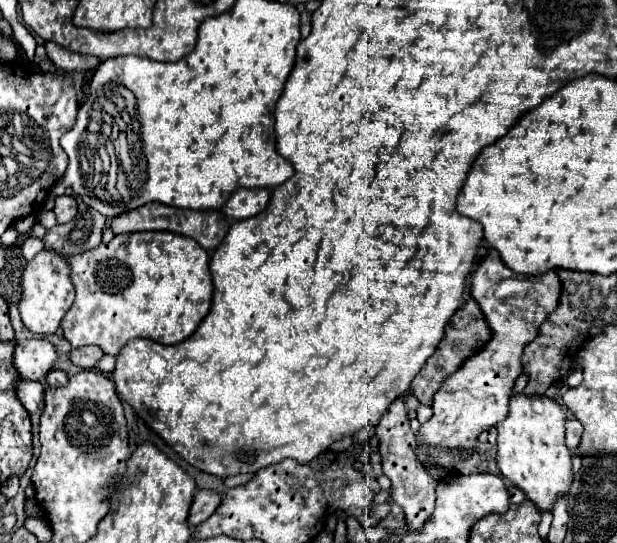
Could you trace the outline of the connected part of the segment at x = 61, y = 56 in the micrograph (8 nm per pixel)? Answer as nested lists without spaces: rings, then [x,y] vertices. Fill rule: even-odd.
[[[46,42],[46,52],[48,58],[54,62],[56,68],[62,68],[64,72],[74,72],[74,70],[92,70],[100,64],[96,56],[84,56],[78,52],[72,52],[68,48],[62,48],[54,42]]]

